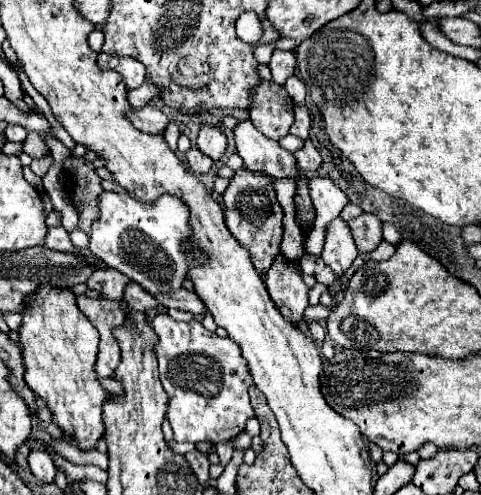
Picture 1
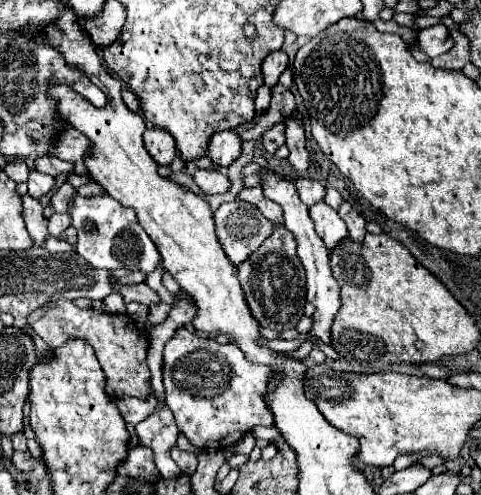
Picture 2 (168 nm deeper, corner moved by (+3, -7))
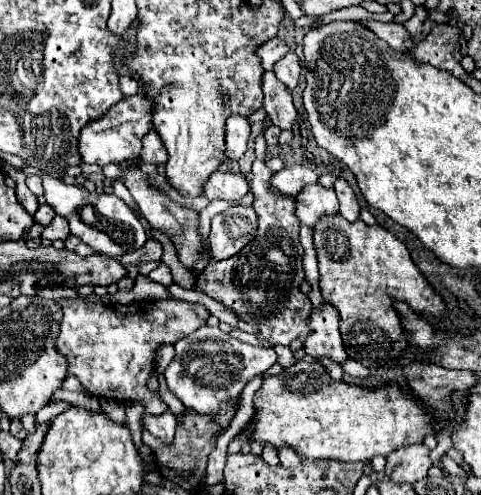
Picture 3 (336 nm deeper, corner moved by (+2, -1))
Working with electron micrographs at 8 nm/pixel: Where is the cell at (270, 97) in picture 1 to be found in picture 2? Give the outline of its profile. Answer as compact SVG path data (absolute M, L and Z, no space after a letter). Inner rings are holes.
M283 123L273 125L271 129L267 129L267 131L261 135L261 143L263 143L263 147L265 147L269 153L275 153L275 151L285 143L285 127L283 127Z

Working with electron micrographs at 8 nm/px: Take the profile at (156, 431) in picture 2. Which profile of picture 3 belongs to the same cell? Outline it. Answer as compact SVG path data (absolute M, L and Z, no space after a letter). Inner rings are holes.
M58 299L56 303L62 309L56 349L66 357L68 373L72 373L94 397L138 401L144 405L146 415L164 415L168 407L160 393L148 389L148 379L154 371L154 353L160 345L174 345L182 337L200 329L208 311L198 303L176 299L162 301L162 307L158 301L140 301L116 307L84 299Z

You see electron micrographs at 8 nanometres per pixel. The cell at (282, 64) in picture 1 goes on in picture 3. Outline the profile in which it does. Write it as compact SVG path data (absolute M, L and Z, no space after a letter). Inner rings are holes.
M270 39L264 45L258 47L258 57L262 61L262 67L266 71L272 71L272 67L276 65L276 61L280 61L284 55L288 53L288 45L282 39Z

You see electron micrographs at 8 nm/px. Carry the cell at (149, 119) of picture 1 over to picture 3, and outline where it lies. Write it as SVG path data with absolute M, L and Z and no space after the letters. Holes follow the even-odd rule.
M152 129L150 133L146 133L146 137L142 139L140 159L144 163L154 163L154 165L160 165L160 163L168 161L168 153L166 153L166 149L162 145L162 139L158 137L156 129Z

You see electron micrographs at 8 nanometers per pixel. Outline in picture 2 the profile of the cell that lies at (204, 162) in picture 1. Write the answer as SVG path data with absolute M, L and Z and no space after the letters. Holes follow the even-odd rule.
M199 169L193 179L205 195L219 195L219 193L229 191L229 187L231 187L231 181L229 181L227 173L223 173L223 171Z

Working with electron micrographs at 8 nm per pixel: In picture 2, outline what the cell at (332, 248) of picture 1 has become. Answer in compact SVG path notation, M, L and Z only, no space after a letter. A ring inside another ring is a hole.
M321 201L321 203L315 203L313 207L309 207L309 215L315 223L317 235L325 241L327 249L337 247L339 241L347 237L347 227L345 227L343 219L327 203Z

